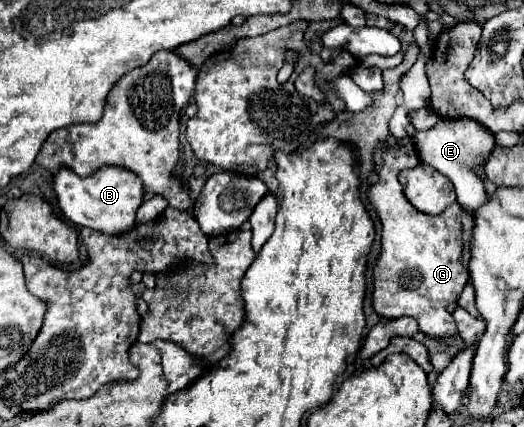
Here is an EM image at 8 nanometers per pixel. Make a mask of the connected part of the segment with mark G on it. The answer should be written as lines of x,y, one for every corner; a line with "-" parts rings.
402,139
402,143
390,145
386,149
386,153
382,155
382,159
384,161
378,169
378,183
368,187
368,199
382,223
382,239
380,239
382,249
376,259
376,265
372,269
372,283
374,283
372,307
384,319
398,319
404,315
414,317
420,325
420,331
426,333
428,337
434,337
434,339
452,337
452,335
456,335
456,323
454,323
454,317
446,311
446,307
450,303
456,303
464,285
468,283
468,261
470,261
470,255
468,255
470,249
468,249
468,241
464,241
462,221
460,221
462,207
458,207
458,203
454,203
444,213
432,217
432,215
424,215
424,213
416,211
408,203
404,193
400,191
398,173
406,167
416,167
416,163
420,163
412,139

